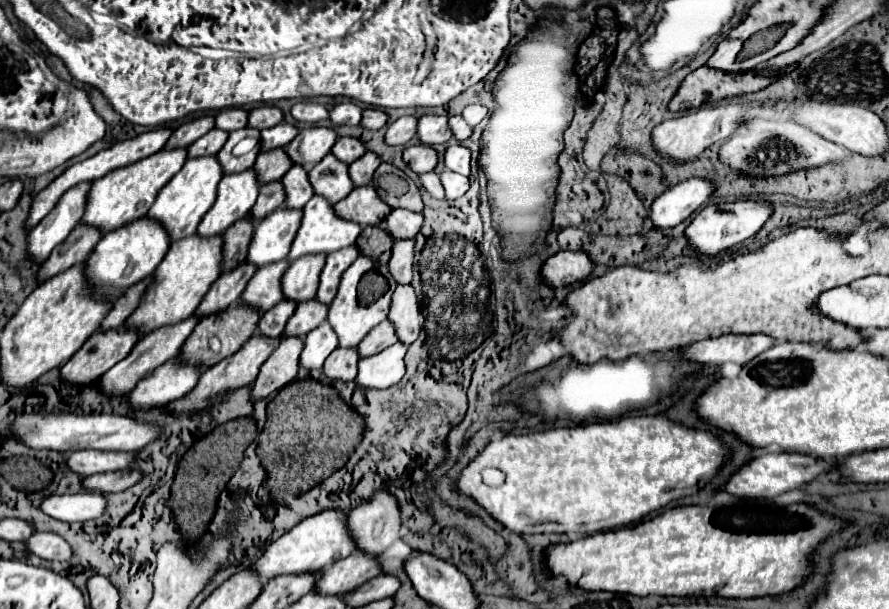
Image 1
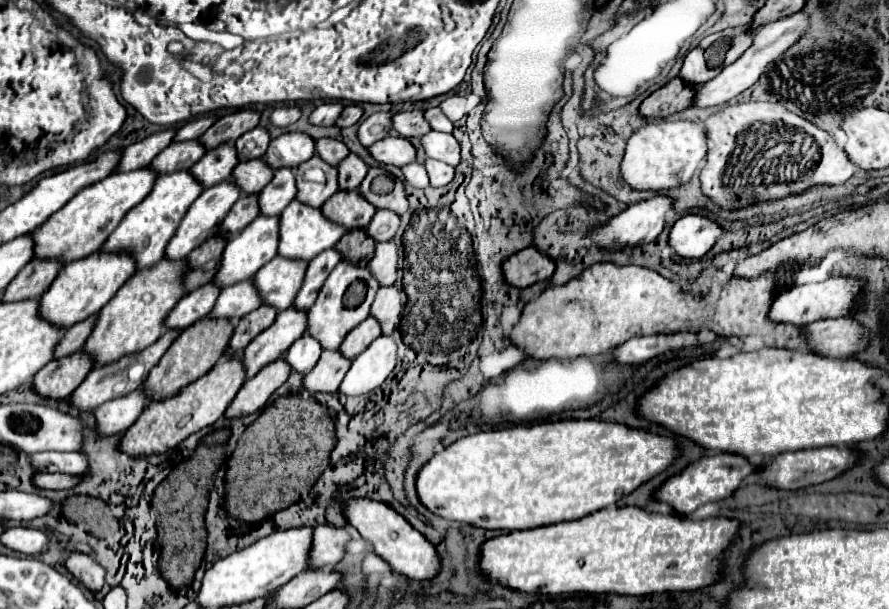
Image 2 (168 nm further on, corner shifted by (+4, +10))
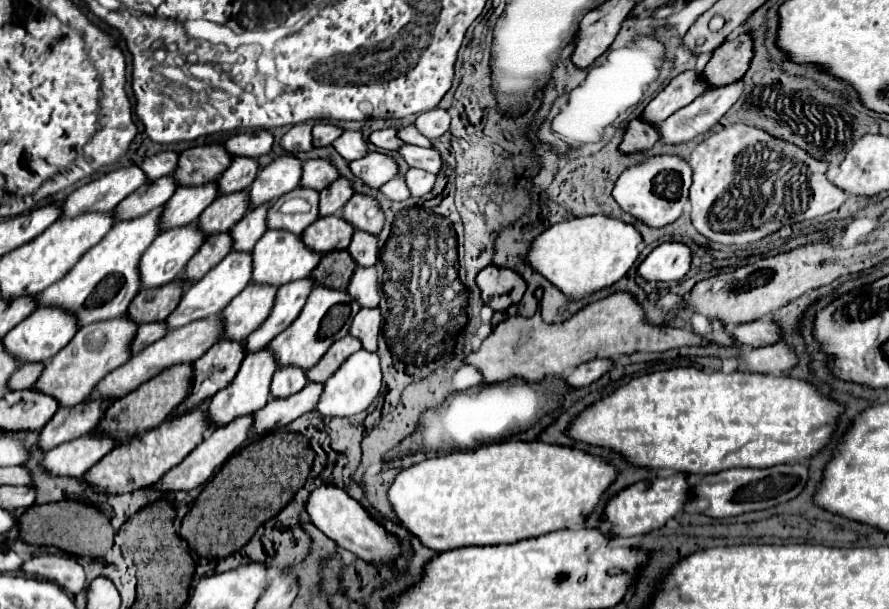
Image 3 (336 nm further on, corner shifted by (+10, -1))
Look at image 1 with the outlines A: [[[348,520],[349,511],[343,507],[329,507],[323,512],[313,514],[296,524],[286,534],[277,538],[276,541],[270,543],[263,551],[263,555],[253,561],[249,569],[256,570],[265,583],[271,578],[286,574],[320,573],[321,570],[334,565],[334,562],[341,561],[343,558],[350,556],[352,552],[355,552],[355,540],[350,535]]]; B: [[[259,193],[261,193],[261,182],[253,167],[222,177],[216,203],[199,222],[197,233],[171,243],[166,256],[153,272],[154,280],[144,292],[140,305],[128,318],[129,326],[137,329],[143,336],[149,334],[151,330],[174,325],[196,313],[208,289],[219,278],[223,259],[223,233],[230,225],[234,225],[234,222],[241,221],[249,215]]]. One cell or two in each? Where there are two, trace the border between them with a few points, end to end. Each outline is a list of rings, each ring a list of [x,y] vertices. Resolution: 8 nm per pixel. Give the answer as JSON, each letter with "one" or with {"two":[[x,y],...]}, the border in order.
{"A":"one","B":{"two":[[197,232],[200,236],[212,236],[222,233]]}}

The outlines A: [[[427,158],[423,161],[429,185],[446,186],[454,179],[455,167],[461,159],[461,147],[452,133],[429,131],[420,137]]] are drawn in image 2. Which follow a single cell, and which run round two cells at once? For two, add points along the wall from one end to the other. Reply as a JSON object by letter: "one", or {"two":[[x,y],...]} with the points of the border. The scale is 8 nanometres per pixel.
{"A":{"two":[[427,158],[432,157],[454,167]]}}

